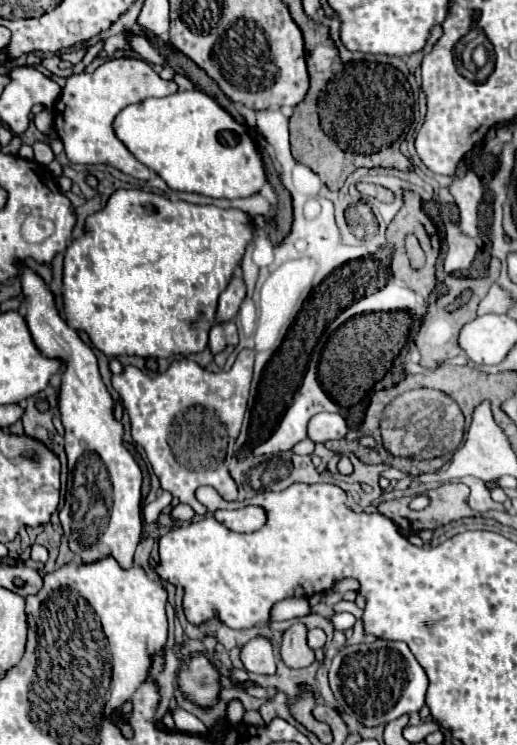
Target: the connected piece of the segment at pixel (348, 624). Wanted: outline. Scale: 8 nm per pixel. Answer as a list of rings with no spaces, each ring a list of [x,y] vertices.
[[[348,612],[334,614],[334,616],[330,618],[330,624],[332,624],[336,630],[348,630],[348,628],[352,628],[352,624],[354,624],[354,616],[348,614]]]

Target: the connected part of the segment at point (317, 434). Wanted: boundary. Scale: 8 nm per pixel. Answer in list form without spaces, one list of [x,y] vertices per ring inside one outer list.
[[[320,412],[310,418],[308,422],[308,438],[312,442],[328,442],[328,440],[340,440],[348,432],[346,420],[340,414]]]

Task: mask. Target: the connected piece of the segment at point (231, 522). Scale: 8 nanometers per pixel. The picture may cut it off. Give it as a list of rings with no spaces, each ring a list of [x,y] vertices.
[[[244,506],[238,510],[218,510],[214,518],[234,532],[254,532],[266,524],[266,512],[260,506]]]

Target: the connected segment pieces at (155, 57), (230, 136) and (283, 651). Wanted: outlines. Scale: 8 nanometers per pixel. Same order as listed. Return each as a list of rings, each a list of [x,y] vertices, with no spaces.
[[[130,36],[130,44],[134,46],[134,50],[138,52],[138,56],[142,56],[146,62],[152,62],[152,64],[164,64],[164,58],[160,56],[160,52],[144,38],[140,36]]]
[[[202,90],[130,104],[118,112],[112,128],[132,156],[154,170],[172,190],[210,198],[246,198],[266,184],[264,164],[248,130]]]
[[[294,622],[284,634],[280,642],[280,658],[288,668],[306,668],[314,658],[314,650],[306,644],[308,628],[302,622]]]

